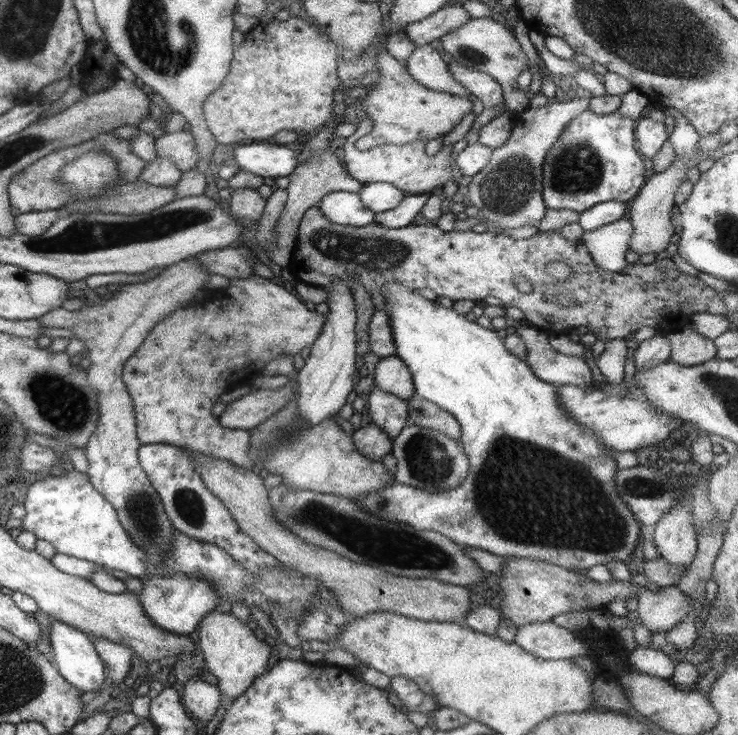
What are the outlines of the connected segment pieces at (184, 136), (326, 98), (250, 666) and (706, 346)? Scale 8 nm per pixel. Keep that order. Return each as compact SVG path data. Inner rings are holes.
M189 131L166 132L155 140L155 147L157 156L167 156L182 173L193 169L199 159L194 137Z
M293 16L286 22L256 25L245 33L244 41L234 47L230 73L218 91L210 93L203 102L204 118L210 132L222 145L239 143L244 139L265 139L280 130L319 130L333 114L334 92L340 88L337 76L342 49L335 45L323 28Z
M212 611L199 623L199 646L206 662L206 672L210 672L218 679L218 688L222 692L222 699L232 702L256 680L266 673L268 660L272 648L265 640L259 640L254 630L237 617L228 613Z
M683 328L665 334L671 342L670 359L675 363L689 367L705 363L715 357L716 345L713 340L695 330Z

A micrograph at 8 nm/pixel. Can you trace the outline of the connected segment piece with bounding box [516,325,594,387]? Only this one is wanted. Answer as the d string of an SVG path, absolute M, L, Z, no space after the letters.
M530 326L516 328L528 347L525 361L542 381L556 387L564 385L587 386L594 383L592 371L582 357L558 353L548 343L548 333Z

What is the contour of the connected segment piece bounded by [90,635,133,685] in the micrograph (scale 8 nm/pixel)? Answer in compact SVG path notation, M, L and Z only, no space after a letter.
M92 635L90 640L92 640L100 658L106 664L106 676L112 678L113 682L118 685L123 683L124 677L130 670L133 650L123 644L110 642L107 638L102 638L101 636Z

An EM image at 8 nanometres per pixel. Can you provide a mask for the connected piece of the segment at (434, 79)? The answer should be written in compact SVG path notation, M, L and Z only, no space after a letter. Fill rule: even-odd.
M429 44L416 47L406 63L410 77L432 91L466 98L471 95L454 80L446 61Z

